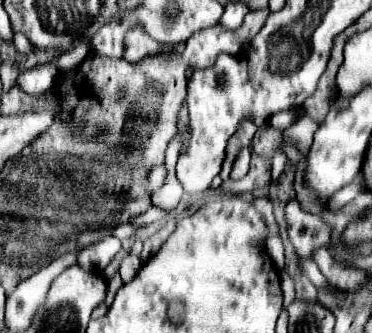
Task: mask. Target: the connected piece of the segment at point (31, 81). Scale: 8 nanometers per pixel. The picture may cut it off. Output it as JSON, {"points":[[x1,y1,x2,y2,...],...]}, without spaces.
{"points":[[46,63,46,65,36,65,26,69,24,73,20,73,18,77,18,85,24,93,28,95,42,95,48,89,52,89,56,75,58,75,58,67,54,63]]}

